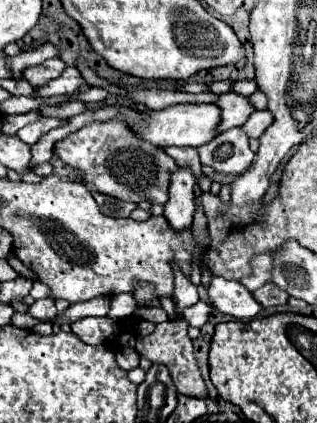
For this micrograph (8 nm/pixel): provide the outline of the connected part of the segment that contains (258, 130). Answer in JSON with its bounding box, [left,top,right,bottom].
[242,110,274,138]

